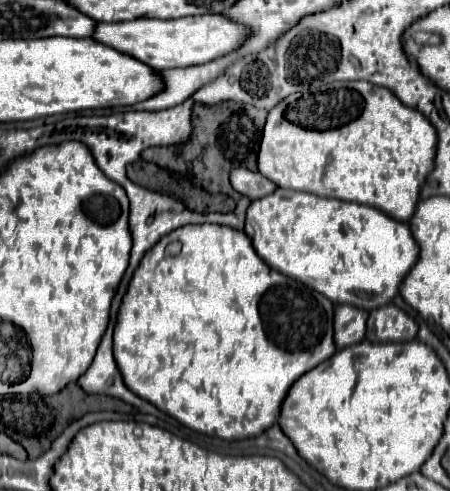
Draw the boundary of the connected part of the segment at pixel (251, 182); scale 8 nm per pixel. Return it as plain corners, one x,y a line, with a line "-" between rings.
236,168
230,172
230,182
236,192
248,196
250,200
258,200
276,190
276,184
264,178
260,172
252,172
246,168

